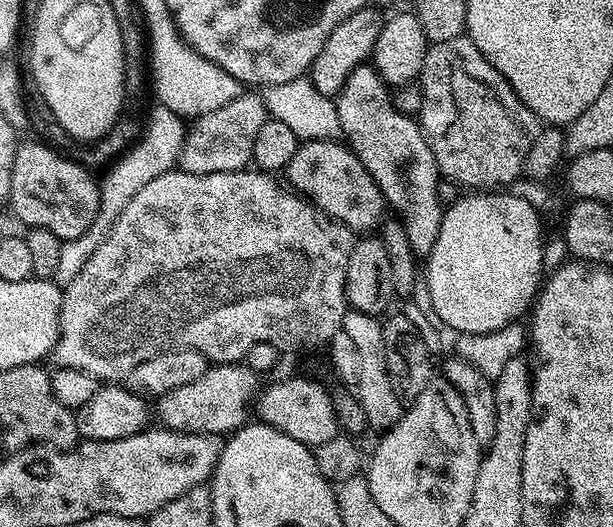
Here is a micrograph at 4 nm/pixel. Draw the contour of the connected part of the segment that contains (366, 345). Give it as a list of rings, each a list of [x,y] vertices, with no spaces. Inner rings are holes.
[[[349,309],[344,315],[342,330],[350,333],[354,345],[358,345],[358,381],[354,384],[354,398],[365,413],[367,426],[377,427],[383,433],[393,427],[406,410],[405,404],[394,393],[394,385],[390,385],[390,369],[386,365],[386,345],[382,341],[383,322],[375,315],[367,315],[361,311]]]

